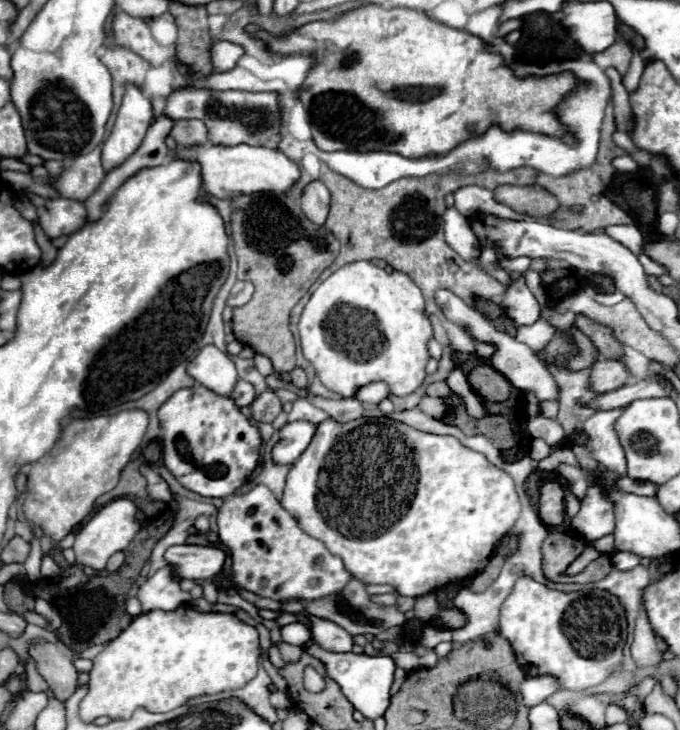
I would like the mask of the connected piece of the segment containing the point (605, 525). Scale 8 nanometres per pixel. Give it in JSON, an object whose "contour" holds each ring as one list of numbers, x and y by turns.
{"contour":[[588,475,588,489,586,489,586,497,582,499,582,507,578,511,576,517,572,517,572,527,586,539,586,549,584,553,568,567,568,573,574,575,574,573,580,573,594,557,598,557,598,551,594,549,594,541,596,539,602,539,604,535,612,533,614,531,614,503,612,499,608,497,610,491,622,491,622,493,636,493,636,495,656,495,656,485,648,483,648,481,634,481,630,479,630,483,618,483,616,479,610,479,606,483,596,483,594,481,594,475]]}

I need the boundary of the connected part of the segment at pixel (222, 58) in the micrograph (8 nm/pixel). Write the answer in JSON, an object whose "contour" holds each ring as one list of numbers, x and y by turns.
{"contour":[[214,41,210,47,210,59,214,65,214,73,230,71,236,67,238,59,244,55,244,47,230,41]]}

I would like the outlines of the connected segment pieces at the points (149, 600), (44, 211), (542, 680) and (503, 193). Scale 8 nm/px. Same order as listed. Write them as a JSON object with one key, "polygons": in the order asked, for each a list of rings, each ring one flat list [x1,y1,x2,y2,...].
{"polygons":[[[170,565,148,577,138,587,138,599,142,603,142,611,154,611,154,609,172,611,178,605,190,601,190,593,180,593,178,583,180,579,174,573,174,567]],[[28,193,30,201,36,205,40,215,40,227,50,239,56,239,60,235,72,235,78,231,86,219,86,207,80,201,72,199,42,199,38,195]],[[538,675,538,677,526,677,520,683,520,693,524,699,524,705,534,707,542,703,546,697,556,693,560,689,560,681,552,675]],[[504,185,494,189,494,197,500,203,516,209,518,213,524,213,536,219,546,219,558,207,556,197,546,189,542,189,540,185,530,185,530,187]]]}

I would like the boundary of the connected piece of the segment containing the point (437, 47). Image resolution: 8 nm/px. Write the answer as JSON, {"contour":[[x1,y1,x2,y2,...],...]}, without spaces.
{"contour":[[364,5,336,21,308,23,284,39,272,39,254,25,248,29,262,39,268,39,272,49,282,55,302,51,316,53,318,63,310,69,304,85,300,87,300,101,310,115,314,143,322,151,388,151,410,159,422,159,446,155,466,139,484,135,492,125,498,125,506,133,524,129,558,137,568,145,578,143,574,131,570,131,556,113,556,107,580,83,572,71,542,77,518,77,504,63,504,57,490,51,480,37,448,27,428,17,424,11]]}

